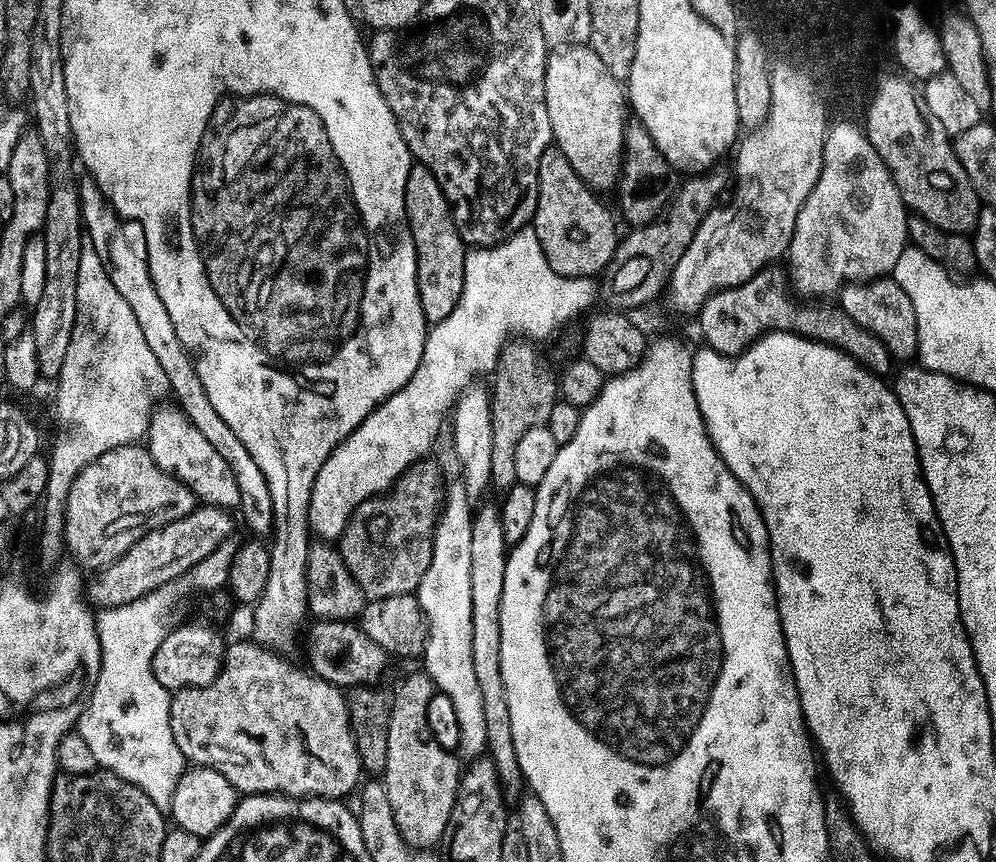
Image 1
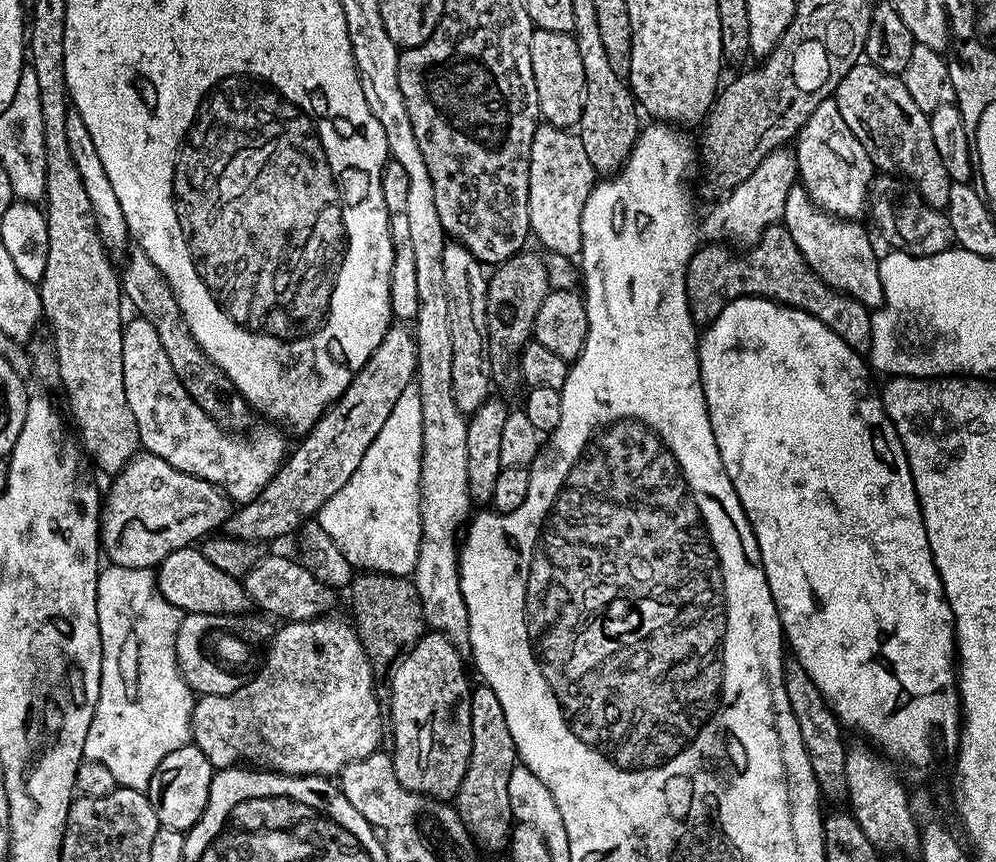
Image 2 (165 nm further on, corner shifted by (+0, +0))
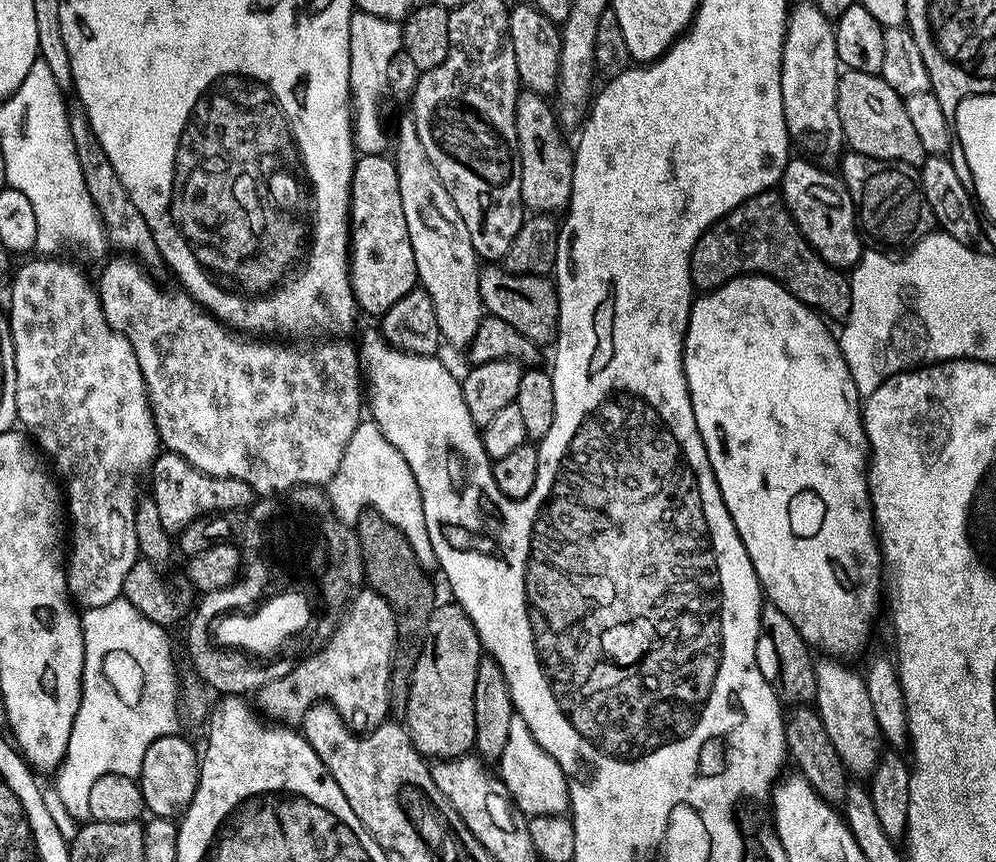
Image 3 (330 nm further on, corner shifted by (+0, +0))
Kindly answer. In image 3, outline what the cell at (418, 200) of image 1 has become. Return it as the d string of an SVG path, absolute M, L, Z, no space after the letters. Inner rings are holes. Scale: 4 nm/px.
M364 154L356 161L356 169L352 175L352 199L350 201L350 279L352 281L352 293L356 296L356 302L361 313L369 312L373 318L379 318L398 298L410 294L412 288L417 287L418 277L414 266L414 246L410 246L406 234L406 214L402 214L402 194L398 194L398 174L396 165L391 159L387 160L384 154Z

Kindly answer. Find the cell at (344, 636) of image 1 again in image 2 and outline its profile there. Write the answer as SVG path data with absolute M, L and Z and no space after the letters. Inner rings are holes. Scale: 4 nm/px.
M189 546L182 550L174 550L155 569L156 584L160 587L160 593L181 613L187 614L214 614L215 616L244 616L247 608L253 607L252 599L246 594L243 583L237 577L225 574L218 570L212 563L204 557L203 551L199 547Z

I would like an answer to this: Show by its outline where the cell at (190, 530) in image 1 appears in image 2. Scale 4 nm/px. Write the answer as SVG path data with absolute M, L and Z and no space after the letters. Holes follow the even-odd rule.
M400 322L393 323L392 327L386 330L386 338L378 342L378 350L370 354L366 366L358 370L350 386L346 386L344 393L332 403L332 407L320 417L318 423L308 429L301 439L305 440L301 442L300 448L291 449L290 455L277 470L276 477L264 487L258 498L254 498L248 504L239 505L233 511L224 524L223 531L234 538L269 542L268 540L276 540L279 536L288 536L291 532L293 535L301 524L311 521L320 507L330 502L330 498L334 498L334 494L338 494L338 490L342 490L342 486L350 482L350 477L354 475L354 470L358 470L366 450L370 450L370 442L378 438L378 430L382 430L386 418L390 418L390 410L394 410L394 402L402 398L402 390L413 387L415 379L416 337L413 329Z

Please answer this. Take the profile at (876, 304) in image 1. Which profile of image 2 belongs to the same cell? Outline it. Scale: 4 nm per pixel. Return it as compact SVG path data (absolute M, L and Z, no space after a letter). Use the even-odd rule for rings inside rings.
M796 183L786 198L784 231L794 238L794 246L802 250L802 258L834 290L845 292L850 298L875 310L884 302L882 278L880 277L880 261L878 252L872 249L872 240L866 229L856 220L841 220L822 211L813 200L808 199L804 185Z

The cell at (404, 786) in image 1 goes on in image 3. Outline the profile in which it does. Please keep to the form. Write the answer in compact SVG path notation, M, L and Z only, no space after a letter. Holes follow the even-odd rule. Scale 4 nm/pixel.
M455 602L437 603L436 609L430 614L430 626L426 626L426 642L422 646L422 654L418 654L418 662L412 671L412 678L408 682L408 690L406 699L408 705L404 708L403 723L408 730L408 736L412 739L412 745L419 750L421 756L437 760L452 760L456 756L466 756L473 751L476 742L476 727L474 726L474 678L478 678L478 662L482 655L480 647L480 639L474 630L474 622L470 622L470 618L466 614L466 610L462 610L462 606Z

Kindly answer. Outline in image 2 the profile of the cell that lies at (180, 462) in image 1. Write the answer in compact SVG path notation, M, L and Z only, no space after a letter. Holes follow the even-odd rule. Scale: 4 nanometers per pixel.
M129 319L124 325L122 374L126 382L126 402L130 402L130 411L134 413L134 422L138 422L138 434L143 451L170 462L170 466L174 466L186 474L194 474L194 478L202 478L206 482L218 486L224 491L224 495L228 497L229 501L235 502L237 505L248 504L254 498L258 498L264 487L276 477L277 470L289 455L290 444L284 441L285 433L279 427L268 422L264 422L261 428L253 427L247 435L220 428L218 422L214 422L214 418L205 414L202 406L198 406L198 402L194 402L194 398L190 398L190 394L186 394L186 386L182 386L182 382L178 382L178 374L174 374L174 366L170 366L170 358L166 358L166 350L162 350L158 330L154 330L154 326L150 326L150 322L146 319L135 319Z

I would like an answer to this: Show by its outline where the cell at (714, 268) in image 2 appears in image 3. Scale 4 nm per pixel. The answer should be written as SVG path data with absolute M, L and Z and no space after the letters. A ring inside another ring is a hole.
M769 190L743 200L726 216L711 224L698 238L690 258L693 285L700 290L720 288L738 276L759 274L768 276L820 313L829 321L848 319L852 286L849 277L839 268L831 268L808 244L808 239L798 230L792 215L779 191Z

